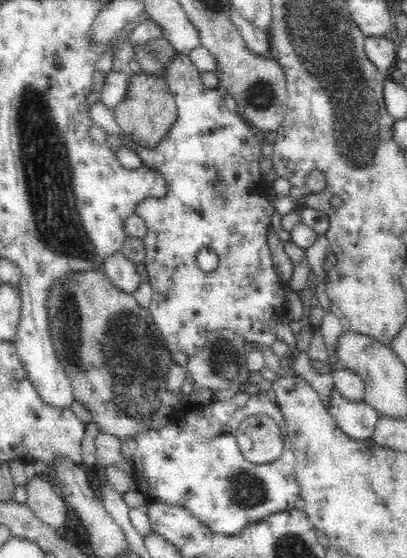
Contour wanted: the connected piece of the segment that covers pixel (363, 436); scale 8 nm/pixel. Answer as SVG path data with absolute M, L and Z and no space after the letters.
M334 392L333 406L328 410L340 430L351 439L361 442L373 439L380 414L365 401L350 402Z

